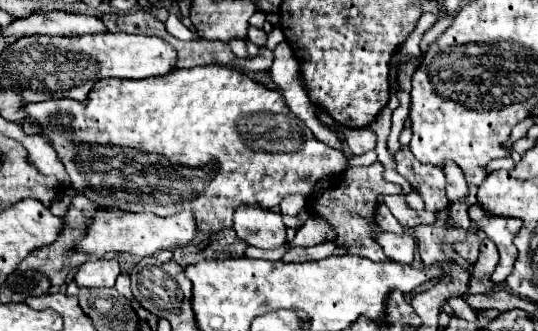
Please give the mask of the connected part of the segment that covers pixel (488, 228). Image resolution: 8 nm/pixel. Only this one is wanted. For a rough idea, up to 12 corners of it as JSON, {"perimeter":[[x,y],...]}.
{"perimeter":[[480,204],[468,208],[498,248],[500,262],[490,280],[498,286],[516,262],[518,218],[488,218]]}

